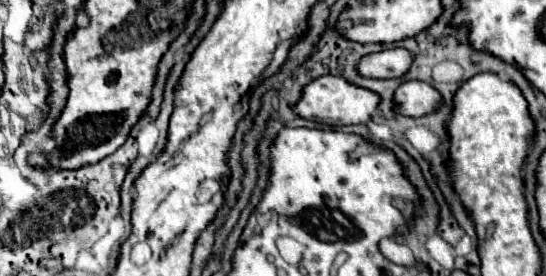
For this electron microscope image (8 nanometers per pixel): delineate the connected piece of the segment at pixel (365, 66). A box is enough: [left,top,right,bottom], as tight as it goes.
[358,49,412,79]

